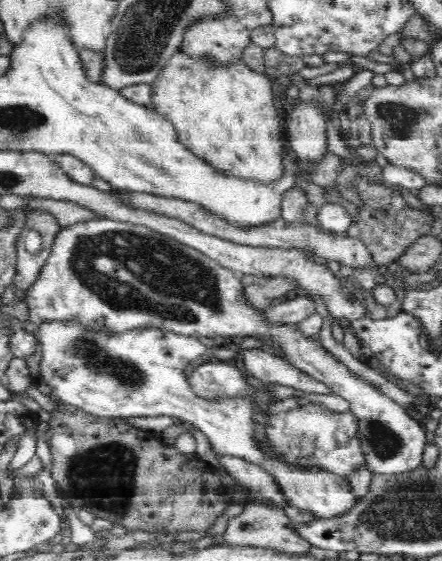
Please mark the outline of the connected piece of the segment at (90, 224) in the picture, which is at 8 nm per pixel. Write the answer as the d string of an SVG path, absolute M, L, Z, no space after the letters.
M95 216L62 227L55 235L50 262L44 266L41 279L28 292L25 302L29 320L37 325L47 322L80 325L84 330L105 334L108 338L121 337L122 334L129 333L128 330L132 332L134 328L140 329L142 326L158 326L164 331L196 339L216 336L231 337L233 341L243 337L265 338L268 340L266 348L271 352L286 358L316 380L330 385L335 394L348 400L350 411L359 420L361 441L364 442L370 471L379 475L400 476L424 469L426 430L411 417L410 409L398 405L370 381L350 370L318 342L317 336L304 334L298 322L274 322L269 308L258 307L249 301L242 277L237 272L221 266L206 254L154 233L146 226L114 222Z

